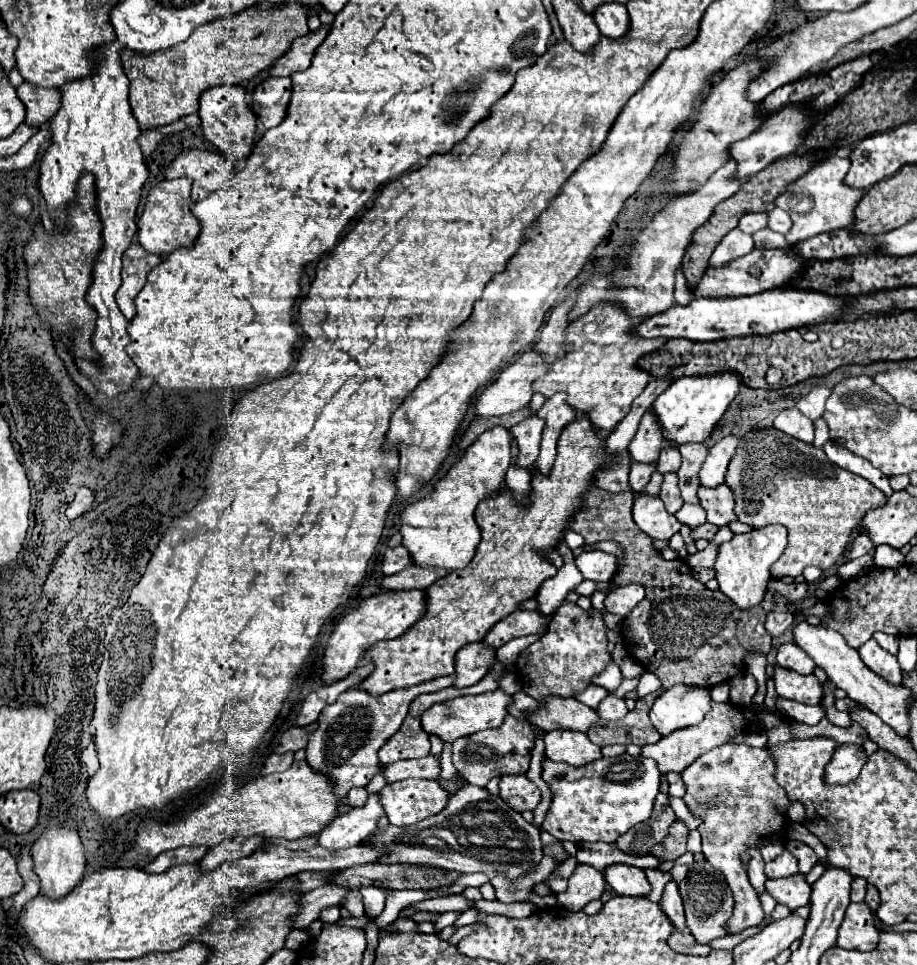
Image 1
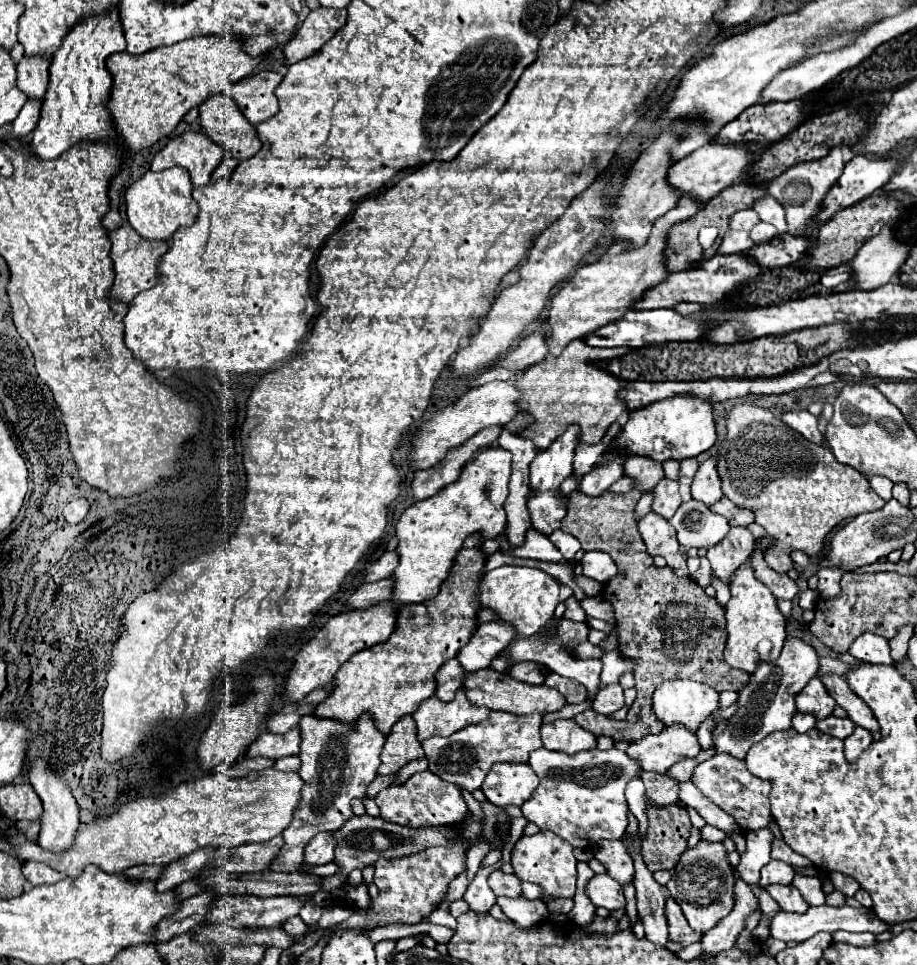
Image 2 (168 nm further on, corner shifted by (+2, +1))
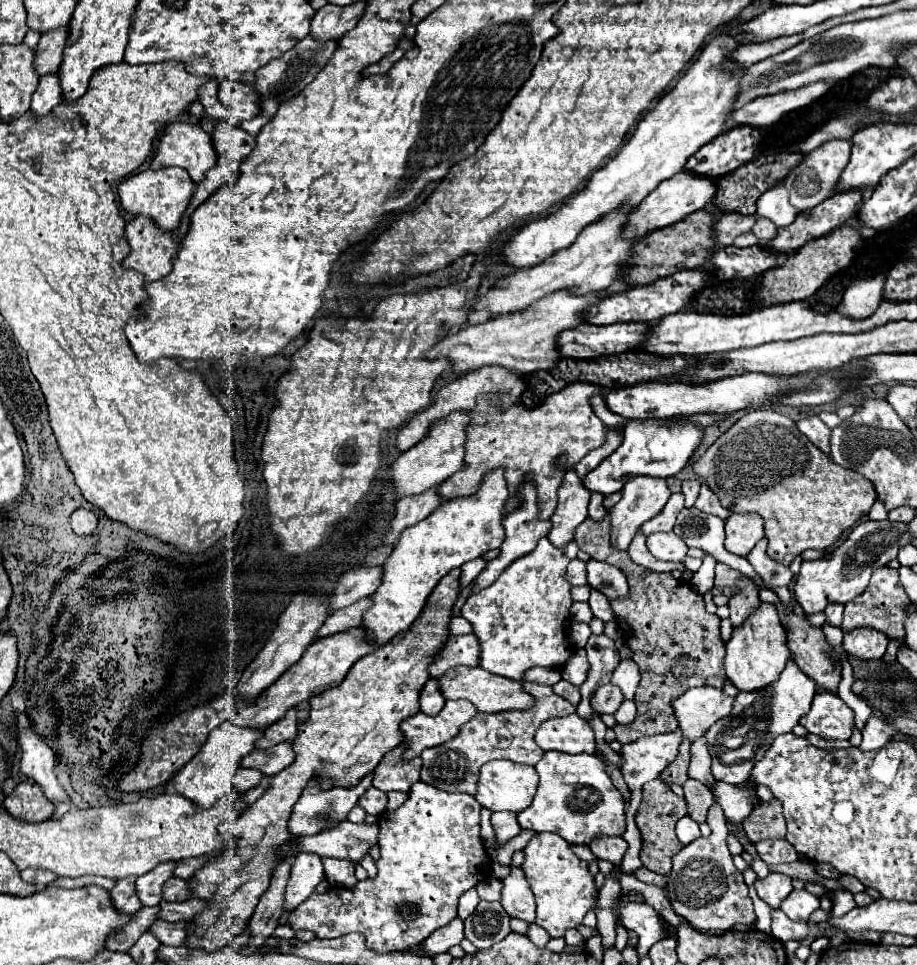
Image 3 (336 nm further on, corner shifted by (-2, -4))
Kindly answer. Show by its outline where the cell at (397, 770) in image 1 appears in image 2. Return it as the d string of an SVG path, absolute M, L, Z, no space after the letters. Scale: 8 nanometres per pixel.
M378 775L370 785L368 785L368 791L366 791L366 797L374 799L378 795L378 791L382 791L384 787L388 787L392 781L396 779L396 775Z

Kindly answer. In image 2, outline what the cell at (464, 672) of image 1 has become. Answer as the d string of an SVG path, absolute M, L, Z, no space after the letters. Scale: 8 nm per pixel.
M450 659L446 661L440 669L438 669L438 687L436 687L436 697L440 701L452 701L456 689L462 687L462 679L464 679L466 671L462 669L462 665L458 663L458 659Z

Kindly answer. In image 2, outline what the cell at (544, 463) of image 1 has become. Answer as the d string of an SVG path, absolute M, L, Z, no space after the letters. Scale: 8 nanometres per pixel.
M570 425L546 451L538 453L536 459L530 463L532 497L528 501L528 509L530 509L530 515L532 515L532 527L536 531L540 531L542 535L550 535L556 529L560 529L560 521L566 515L568 497L562 495L560 485L574 471L572 463L574 463L574 451L576 451L576 445L578 445L578 433L580 433L580 427L578 425Z

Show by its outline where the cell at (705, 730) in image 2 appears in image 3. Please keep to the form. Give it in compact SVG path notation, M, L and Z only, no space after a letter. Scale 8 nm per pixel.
M716 794L706 822L712 828L712 834L708 838L694 840L672 858L672 872L664 892L672 904L672 910L698 930L730 930L736 924L750 926L756 922L756 914L748 896L748 886L744 884L744 876L732 862L732 854L726 844L730 832Z

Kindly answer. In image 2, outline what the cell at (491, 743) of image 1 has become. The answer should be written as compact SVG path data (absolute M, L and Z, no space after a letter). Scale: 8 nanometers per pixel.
M490 711L488 719L484 719L478 725L464 727L448 737L430 737L422 741L428 759L428 771L438 775L446 783L458 785L460 789L476 791L494 763L498 761L526 763L530 751L542 747L540 725L542 715L514 715L514 713Z

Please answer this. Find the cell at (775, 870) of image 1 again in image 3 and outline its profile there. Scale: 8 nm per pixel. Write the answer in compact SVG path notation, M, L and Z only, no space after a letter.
M770 872L764 880L756 880L754 888L756 888L758 896L772 908L778 908L780 902L794 890L792 878L786 874L780 874L780 872Z

